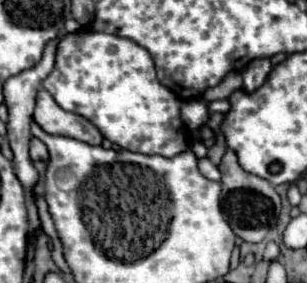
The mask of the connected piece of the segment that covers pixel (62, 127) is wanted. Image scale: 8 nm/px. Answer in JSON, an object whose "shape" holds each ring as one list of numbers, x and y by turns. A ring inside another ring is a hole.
{"shape":[[43,86,37,90,37,106,35,106,33,120,47,134,69,136,85,144,101,144,103,140,101,132,87,118,63,110]]}

